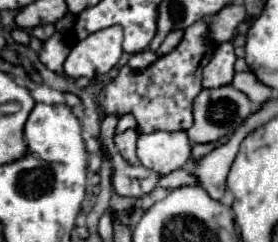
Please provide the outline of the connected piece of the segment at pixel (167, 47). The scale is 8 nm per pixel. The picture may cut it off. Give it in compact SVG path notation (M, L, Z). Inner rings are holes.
M175 31L175 33L169 33L167 37L165 37L165 41L161 43L161 47L157 49L157 55L159 57L163 57L163 55L167 55L171 49L175 49L177 45L179 45L179 41L183 39L183 31Z

